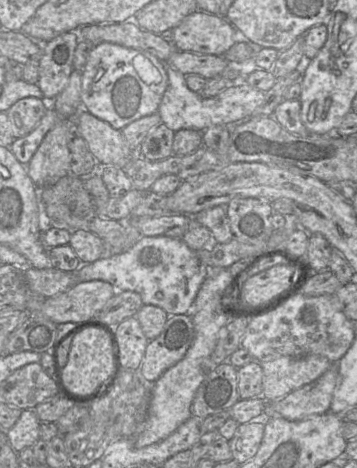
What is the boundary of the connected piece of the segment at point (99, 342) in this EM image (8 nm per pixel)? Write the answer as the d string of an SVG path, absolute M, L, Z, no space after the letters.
M89 327L70 341L66 363L59 374L59 380L66 394L76 398L87 398L93 396L109 379L113 369L108 334L101 328Z

